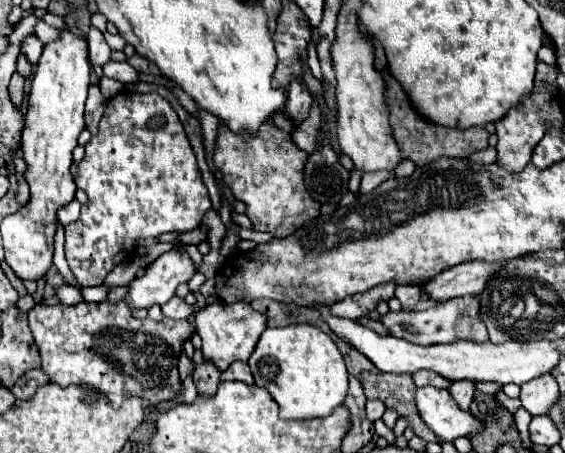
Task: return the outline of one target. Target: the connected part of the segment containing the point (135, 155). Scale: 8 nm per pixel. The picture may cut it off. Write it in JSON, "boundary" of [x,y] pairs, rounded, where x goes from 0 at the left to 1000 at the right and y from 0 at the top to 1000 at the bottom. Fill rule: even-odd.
{"boundary":[[[221,201],[193,219],[175,272],[175,294],[150,320],[150,347],[136,360],[136,373],[140,386],[133,404],[154,426],[158,444],[143,457],[143,479],[115,497],[115,563],[140,634],[179,629],[204,585],[235,563],[250,528],[278,528],[299,510],[324,514],[356,501],[359,475],[373,461],[373,439],[324,276],[310,241],[281,205]]]}

